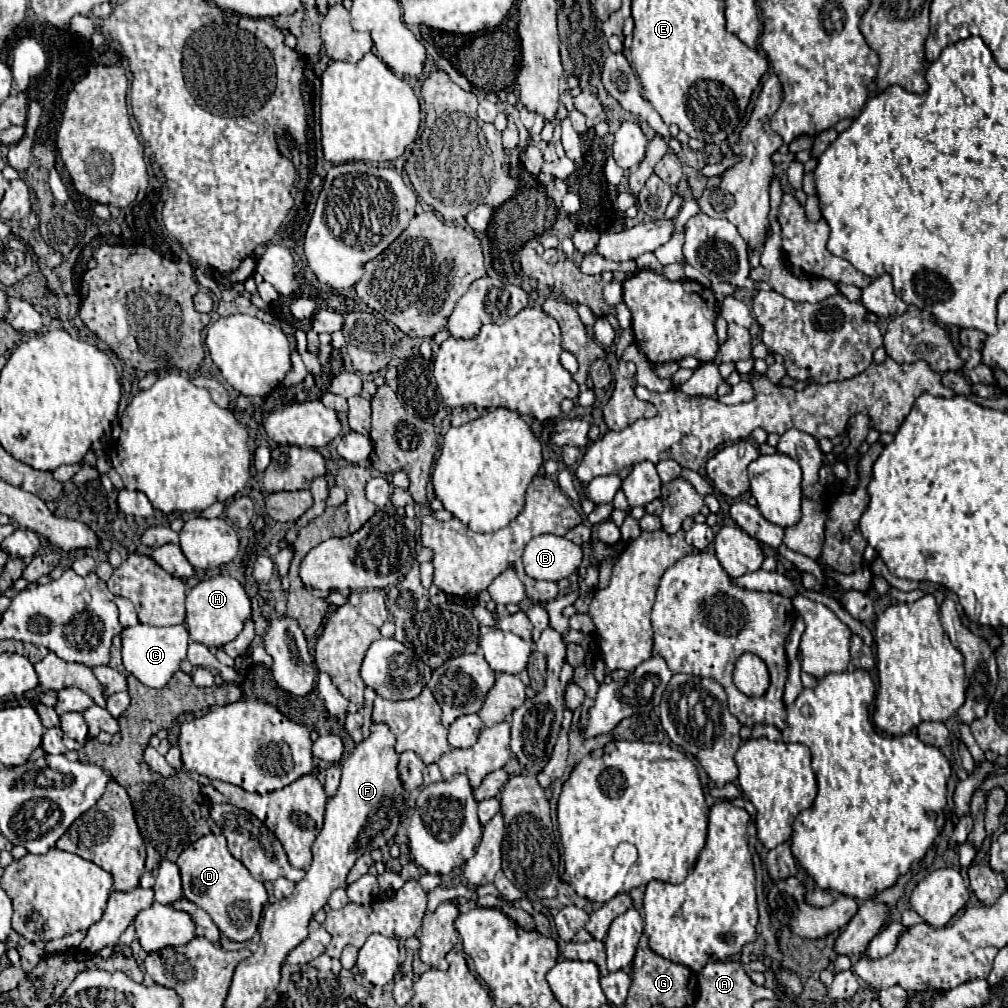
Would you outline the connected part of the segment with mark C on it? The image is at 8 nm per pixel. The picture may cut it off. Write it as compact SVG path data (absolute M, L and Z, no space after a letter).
M136 624L122 630L122 660L124 668L134 674L144 686L162 688L168 684L172 674L180 668L180 662L186 658L188 632L184 626L166 626L156 628L150 624Z

